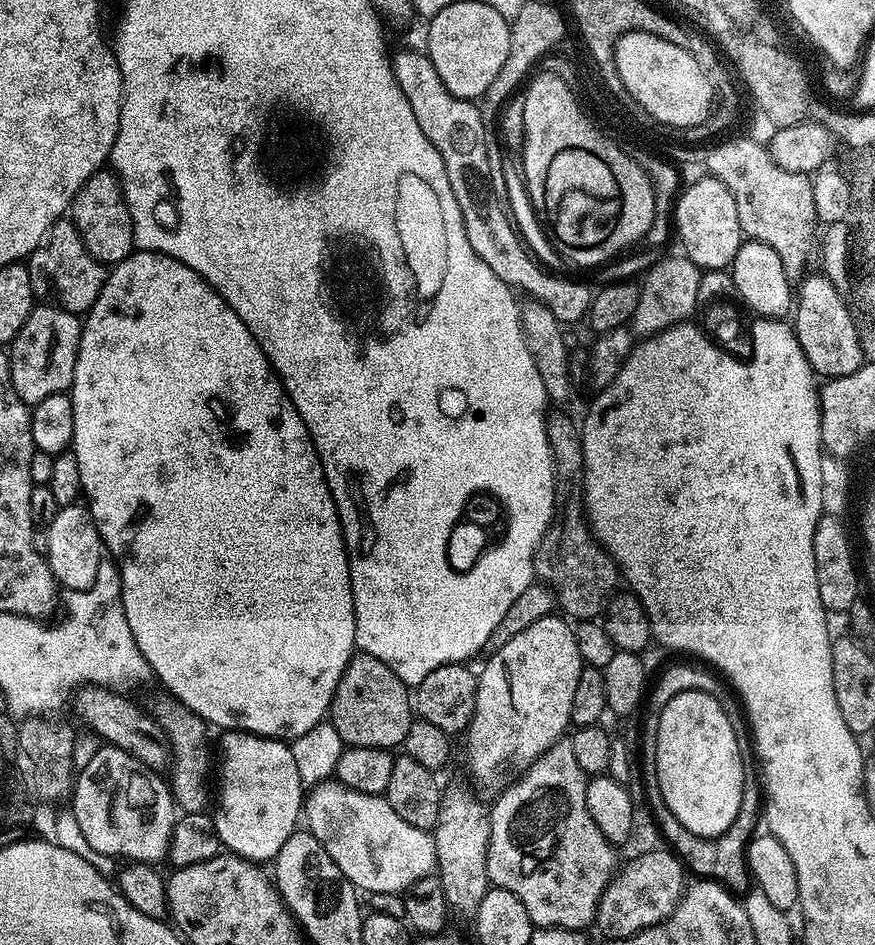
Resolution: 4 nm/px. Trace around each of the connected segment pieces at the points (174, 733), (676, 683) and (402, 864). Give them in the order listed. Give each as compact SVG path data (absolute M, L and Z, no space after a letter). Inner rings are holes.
M163 694L150 708L151 715L156 717L160 729L164 731L164 739L168 742L170 753L170 787L175 807L181 813L203 812L208 804L208 767L213 767L214 752L208 749L209 725L205 724L194 710L190 710L182 701L171 694Z
M672 664L657 680L655 677L654 683L647 693L646 709L648 708L648 713L644 716L644 733L640 736L640 772L645 776L644 796L648 799L649 806L652 807L652 816L656 819L661 834L669 840L667 843L671 845L676 855L686 865L689 873L697 872L695 874L697 877L714 880L733 893L744 894L750 888L750 873L747 862L748 843L757 831L755 829L756 816L758 820L762 812L762 784L758 779L757 765L753 763L754 741L748 726L746 713L738 703L737 697L711 671L705 670L703 667L700 668L691 668L688 664ZM680 692L711 692L720 701L720 705L727 708L730 726L734 726L734 734L738 738L738 750L742 754L742 762L744 763L742 806L738 810L734 822L720 836L699 836L690 830L686 830L682 826L682 822L678 822L678 818L674 818L674 814L670 814L670 810L662 798L662 790L658 786L658 778L656 777L658 718L662 714L666 702L670 702L670 698L674 698Z
M329 778L321 784L315 785L307 793L302 809L303 819L306 821L307 831L322 842L326 854L338 862L338 870L361 893L394 892L403 894L408 887L426 876L437 871L436 851L431 835L418 826L410 826L410 822L402 822L401 816L394 811L394 806L384 796L362 794L358 790L350 790L345 784L335 778Z

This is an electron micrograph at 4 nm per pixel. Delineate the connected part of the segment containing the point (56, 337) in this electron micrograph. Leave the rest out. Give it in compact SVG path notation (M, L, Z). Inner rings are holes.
M48 302L33 307L7 353L12 385L24 404L31 406L42 402L42 398L50 398L50 394L67 393L71 389L81 327L81 317L64 308L51 308Z

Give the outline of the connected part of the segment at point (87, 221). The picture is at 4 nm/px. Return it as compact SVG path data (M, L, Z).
M101 170L95 172L74 194L70 219L82 242L85 250L105 266L121 264L134 251L132 239L132 219L130 210L124 201L124 194L120 191L119 179L111 171Z

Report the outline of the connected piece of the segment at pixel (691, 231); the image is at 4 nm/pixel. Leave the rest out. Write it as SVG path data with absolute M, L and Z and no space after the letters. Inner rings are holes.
M701 175L701 180L696 180L688 189L686 187L679 193L674 204L674 232L680 235L680 244L683 255L687 256L702 270L724 270L732 263L738 254L742 243L742 233L738 222L738 206L734 206L734 194L726 190L726 186L713 176Z

